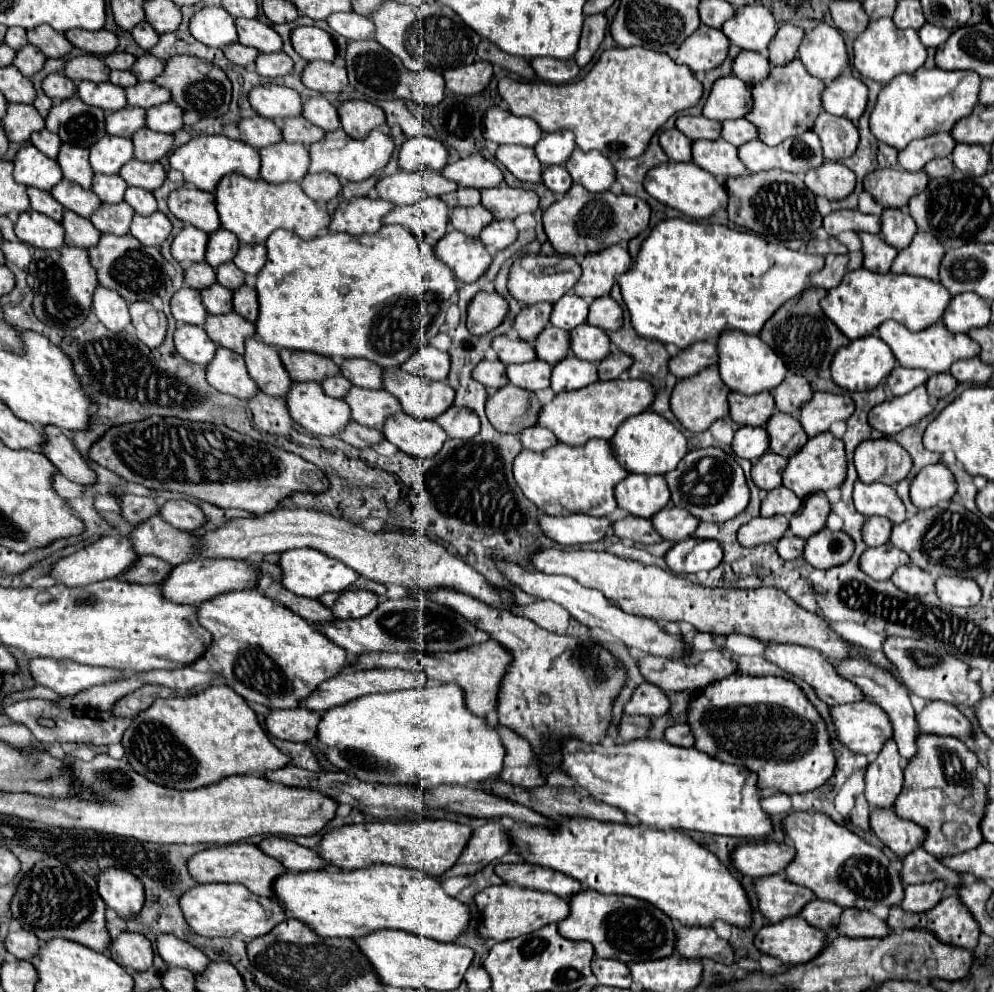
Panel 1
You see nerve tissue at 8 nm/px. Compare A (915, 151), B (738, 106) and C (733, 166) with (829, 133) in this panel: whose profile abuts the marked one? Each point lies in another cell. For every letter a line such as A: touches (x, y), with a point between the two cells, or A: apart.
A: apart
B: apart
C: apart

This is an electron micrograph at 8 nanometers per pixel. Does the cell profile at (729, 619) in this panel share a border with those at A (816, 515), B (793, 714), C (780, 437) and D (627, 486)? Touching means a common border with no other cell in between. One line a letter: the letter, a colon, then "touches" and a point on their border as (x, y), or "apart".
A: apart
B: apart
C: apart
D: apart

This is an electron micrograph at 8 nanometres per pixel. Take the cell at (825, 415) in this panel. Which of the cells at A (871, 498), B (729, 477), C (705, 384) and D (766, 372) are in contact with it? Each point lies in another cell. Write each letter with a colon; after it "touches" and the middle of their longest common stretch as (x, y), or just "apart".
A: apart
B: apart
C: apart
D: apart

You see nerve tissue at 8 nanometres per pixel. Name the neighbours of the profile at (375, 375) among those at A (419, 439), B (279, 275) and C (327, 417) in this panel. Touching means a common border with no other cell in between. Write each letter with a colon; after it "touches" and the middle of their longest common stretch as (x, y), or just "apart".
A: apart
B: touches (367, 358)
C: apart

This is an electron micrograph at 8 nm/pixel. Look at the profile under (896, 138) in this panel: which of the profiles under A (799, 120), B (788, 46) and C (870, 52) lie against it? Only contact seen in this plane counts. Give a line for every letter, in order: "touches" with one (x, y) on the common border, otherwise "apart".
A: apart
B: apart
C: touches (903, 73)

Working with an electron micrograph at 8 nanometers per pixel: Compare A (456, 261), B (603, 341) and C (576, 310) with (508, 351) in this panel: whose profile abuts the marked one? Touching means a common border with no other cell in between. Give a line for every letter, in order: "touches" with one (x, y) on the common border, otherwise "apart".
A: apart
B: apart
C: apart

